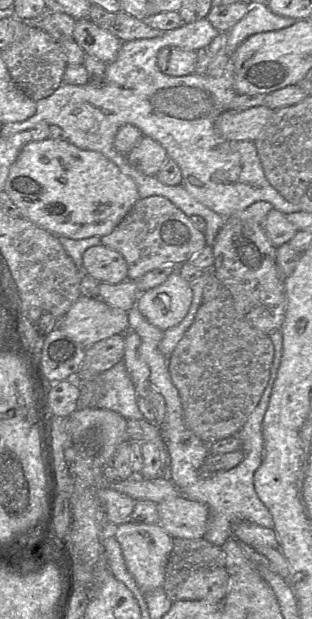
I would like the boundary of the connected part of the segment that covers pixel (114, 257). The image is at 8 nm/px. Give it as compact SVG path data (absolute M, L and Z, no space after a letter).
M102 244L91 246L84 252L83 271L96 281L109 284L128 279L128 265L123 255Z

